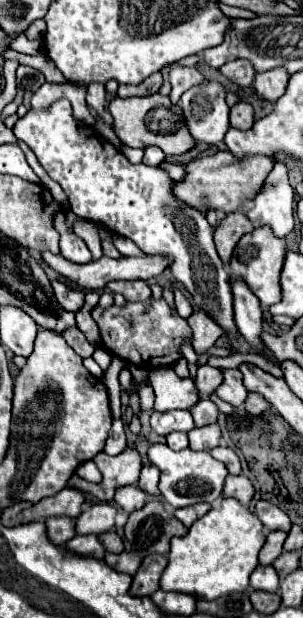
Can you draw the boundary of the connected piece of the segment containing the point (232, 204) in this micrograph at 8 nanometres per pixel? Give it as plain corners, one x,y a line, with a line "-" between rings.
217,152
213,156
195,158
185,166
185,178
175,182
175,196
179,196
179,200
187,200
191,208
199,208
203,214
207,214
207,210
217,210
223,214
239,212
245,208
247,200
257,196
271,168
273,162
267,156
249,156
241,164
231,156
231,152

